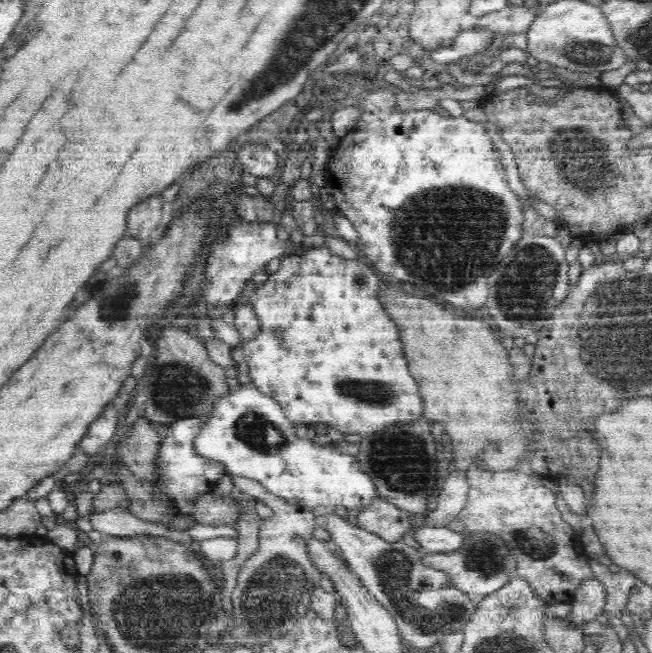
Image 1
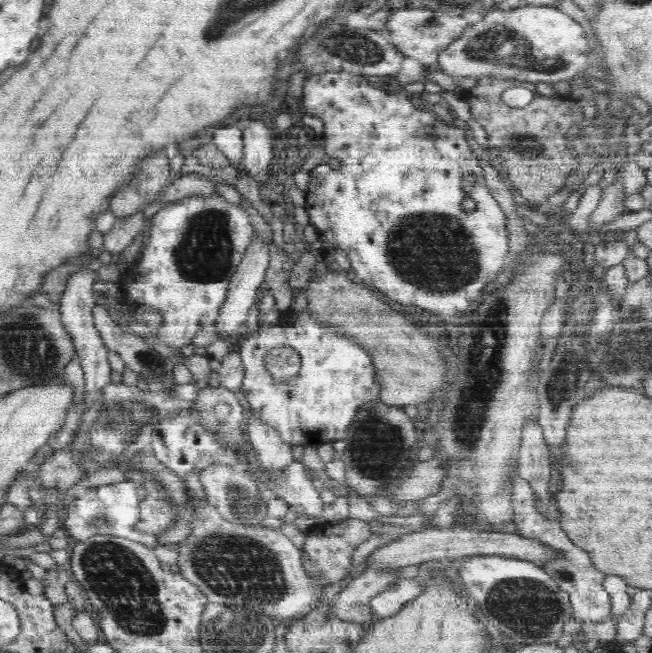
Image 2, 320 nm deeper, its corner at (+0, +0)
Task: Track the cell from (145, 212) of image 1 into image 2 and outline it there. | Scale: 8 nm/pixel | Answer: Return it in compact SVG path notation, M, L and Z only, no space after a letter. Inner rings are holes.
M156 154L152 162L144 162L144 170L136 174L136 182L124 186L120 194L110 204L110 212L118 217L126 218L136 212L148 208L159 194L171 184L172 169L166 154Z

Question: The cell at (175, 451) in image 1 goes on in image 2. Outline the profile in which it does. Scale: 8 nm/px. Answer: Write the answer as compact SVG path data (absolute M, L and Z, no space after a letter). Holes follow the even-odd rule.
M126 479L114 484L104 484L86 490L80 498L63 506L63 518L61 525L74 540L84 541L107 535L134 539L144 546L154 548L157 538L162 534L150 534L136 530L134 526L140 520L138 502L146 498L146 489Z

